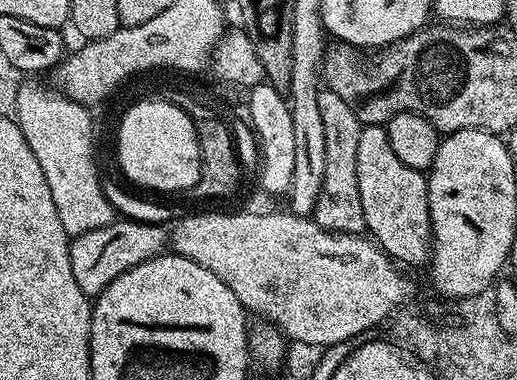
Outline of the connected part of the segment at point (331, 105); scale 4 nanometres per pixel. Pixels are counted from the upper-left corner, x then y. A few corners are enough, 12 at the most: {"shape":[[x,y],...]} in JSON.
{"shape":[[321,90],[326,177],[314,222],[364,235],[350,103]]}

